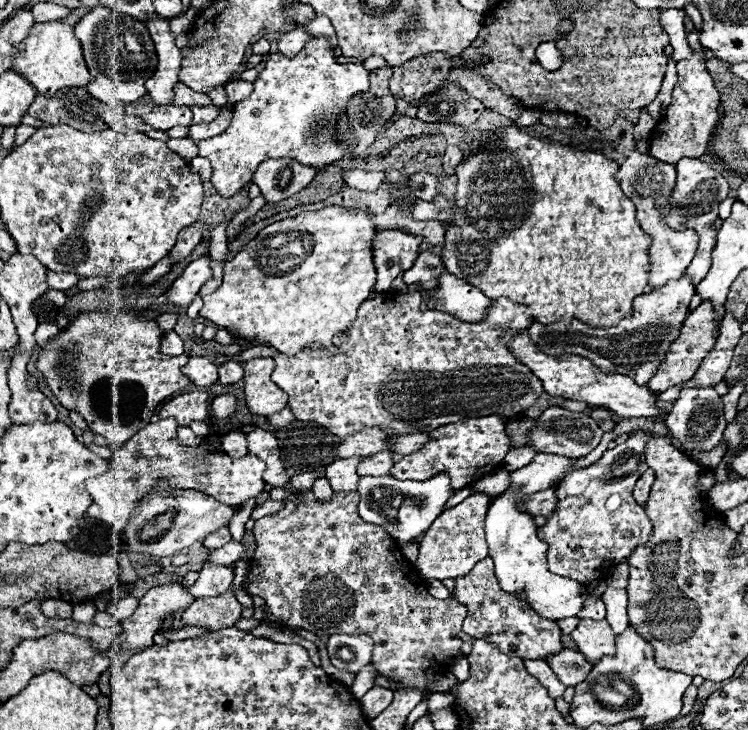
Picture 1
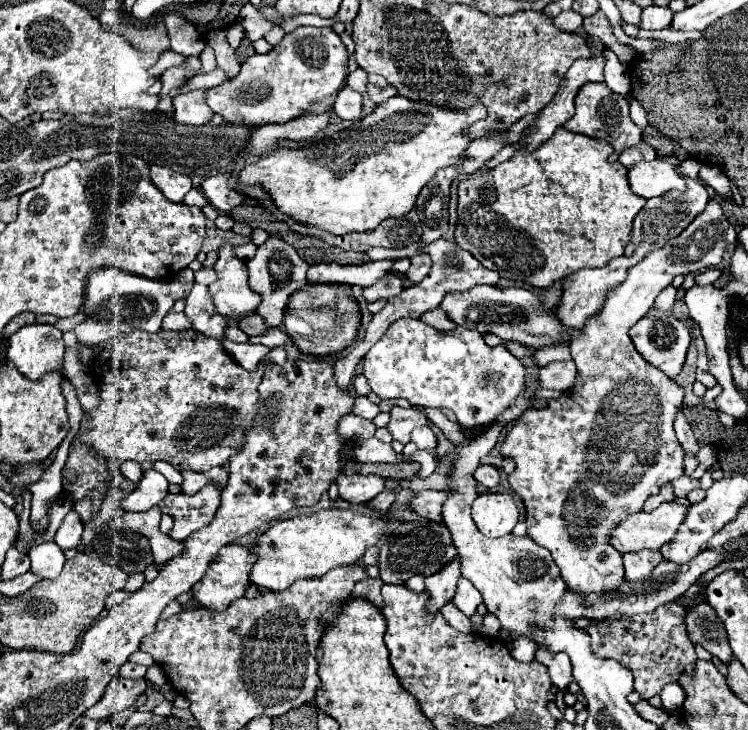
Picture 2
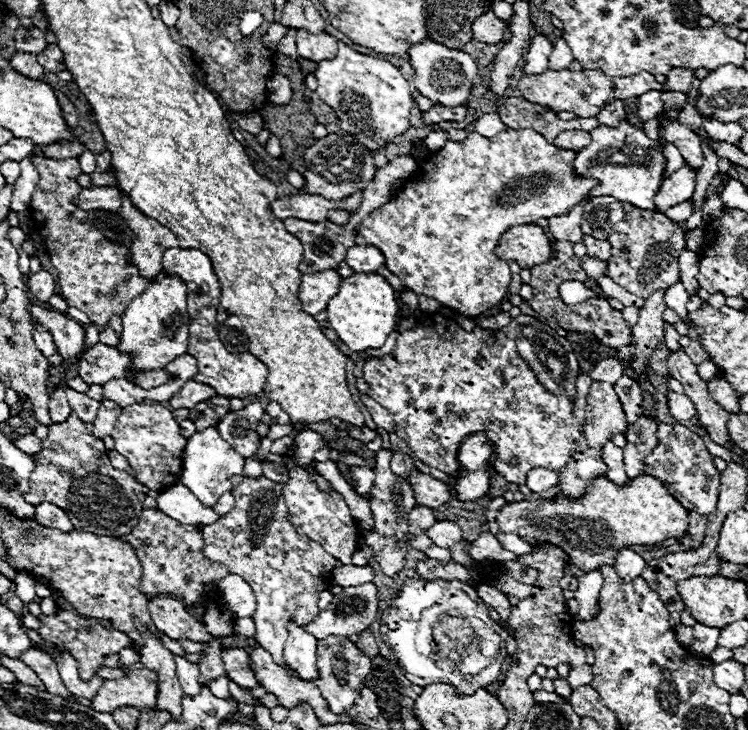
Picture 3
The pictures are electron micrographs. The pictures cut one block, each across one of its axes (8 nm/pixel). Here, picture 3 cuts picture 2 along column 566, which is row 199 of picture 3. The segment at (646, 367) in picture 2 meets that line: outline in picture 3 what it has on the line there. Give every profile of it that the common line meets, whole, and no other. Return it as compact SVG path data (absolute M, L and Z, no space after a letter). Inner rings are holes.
M508 128L498 136L486 138L478 132L468 132L466 140L448 140L420 170L410 176L410 182L378 210L372 210L356 228L356 244L372 244L386 256L386 266L402 284L416 294L434 298L436 302L460 310L466 316L478 316L508 294L510 268L494 256L500 234L518 224L532 224L538 218L552 218L572 210L584 202L598 180L578 176L574 172L576 150L564 150L550 144L536 130Z

